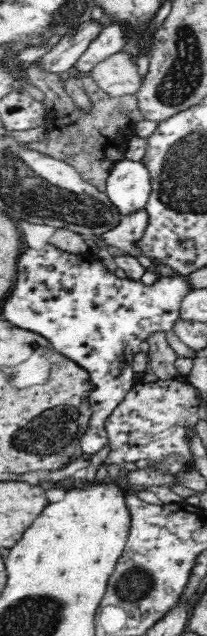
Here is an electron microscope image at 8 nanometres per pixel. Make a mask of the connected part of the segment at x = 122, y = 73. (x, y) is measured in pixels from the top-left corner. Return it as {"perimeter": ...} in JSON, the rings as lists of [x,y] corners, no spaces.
{"perimeter":[[[120,51],[97,63],[90,75],[102,91],[116,97],[136,94],[142,81],[136,58],[127,51]]]}

